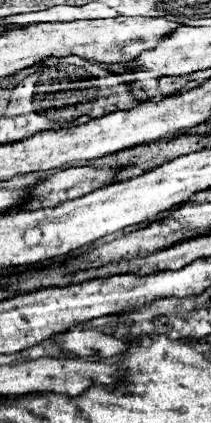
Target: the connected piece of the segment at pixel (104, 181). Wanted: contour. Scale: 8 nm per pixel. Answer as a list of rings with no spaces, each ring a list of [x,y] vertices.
[[[66,167],[58,169],[50,175],[42,185],[32,187],[34,197],[26,211],[42,209],[42,207],[56,207],[68,199],[82,197],[92,193],[104,185],[112,185],[118,181],[120,167]]]

